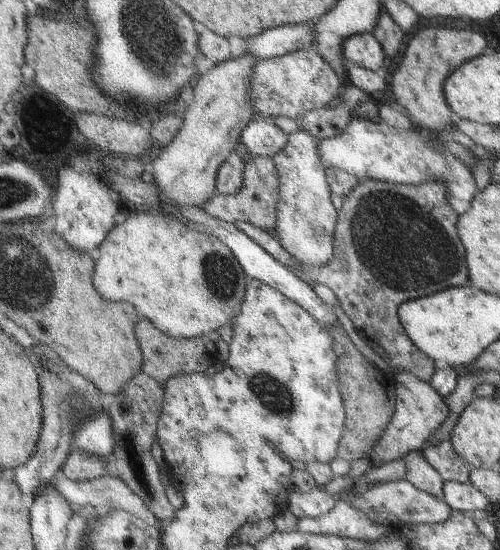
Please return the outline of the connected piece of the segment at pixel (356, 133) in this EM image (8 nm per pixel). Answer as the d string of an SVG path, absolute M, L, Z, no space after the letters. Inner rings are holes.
M357 114L340 136L322 140L320 154L326 168L338 168L342 172L354 175L357 180L370 178L392 184L422 184L430 180L442 182L442 186L446 188L446 200L458 210L458 214L464 214L470 208L472 198L478 192L473 174L440 144L432 142L430 138L414 130L400 132L396 128L386 126L384 122L368 120L368 117L360 118ZM394 144L396 152L390 152Z

